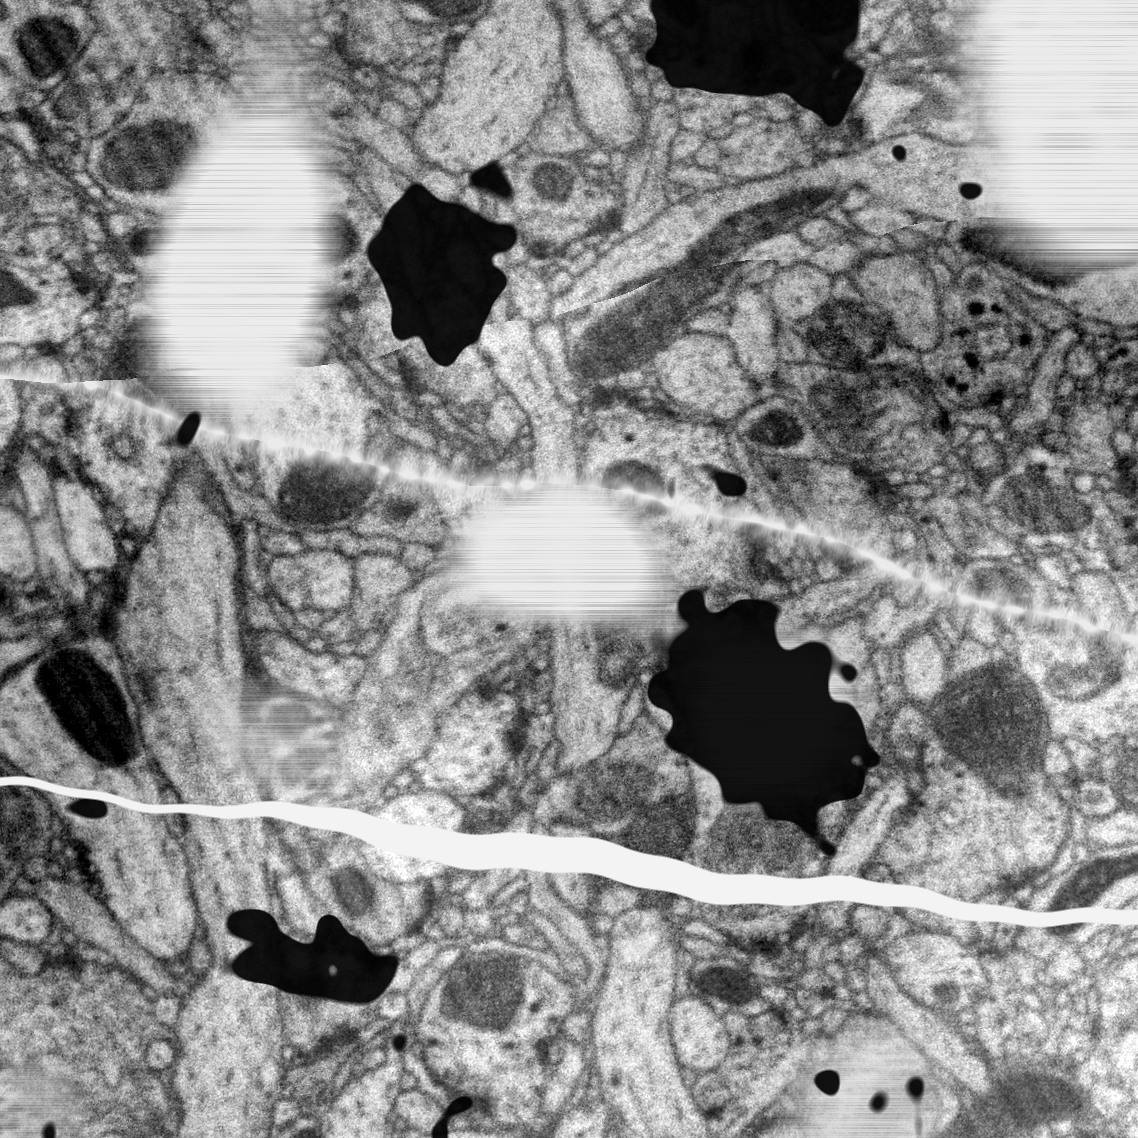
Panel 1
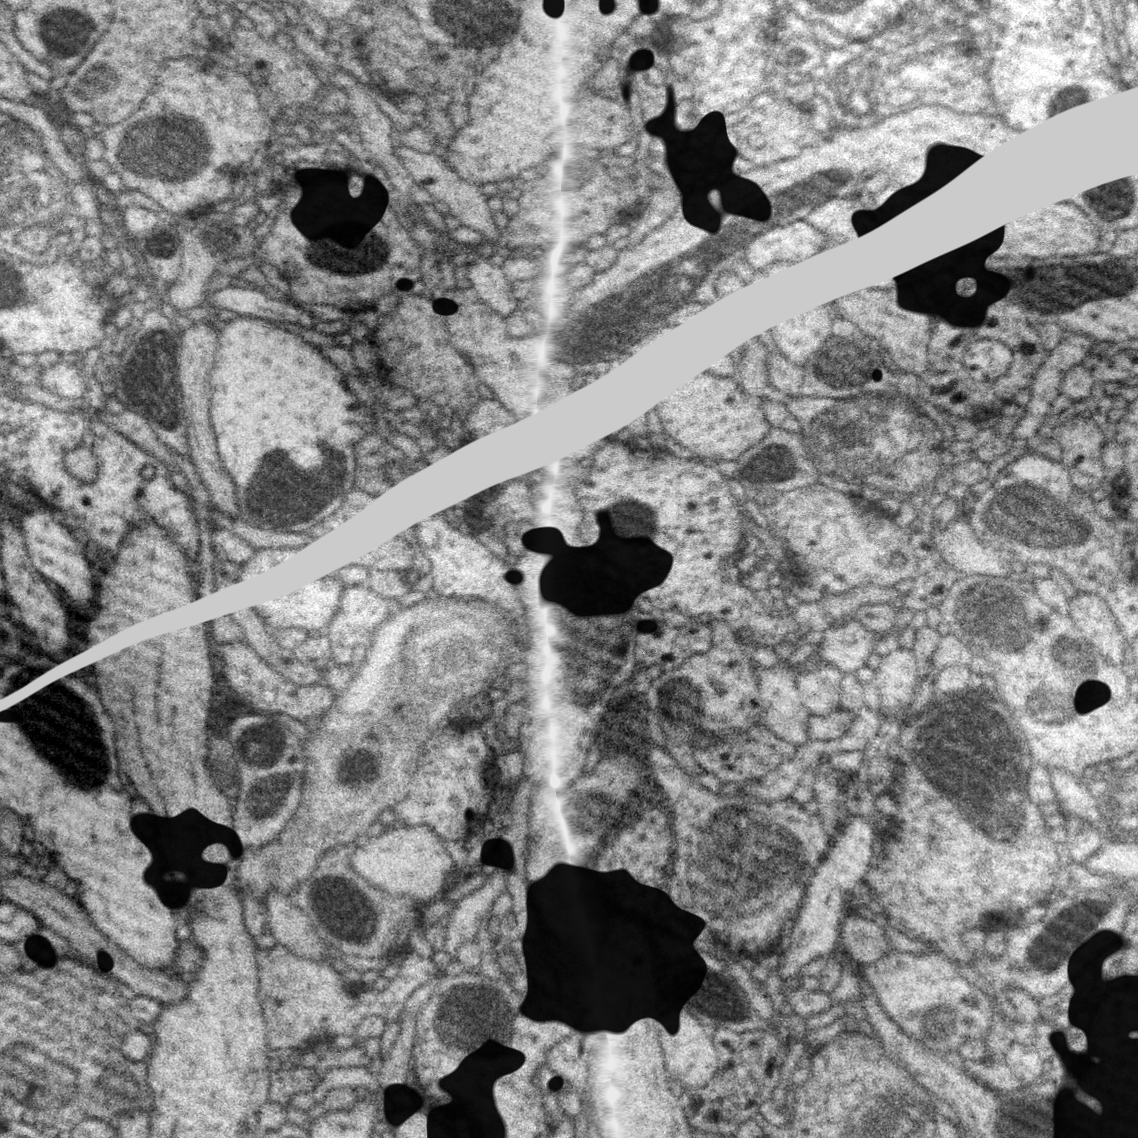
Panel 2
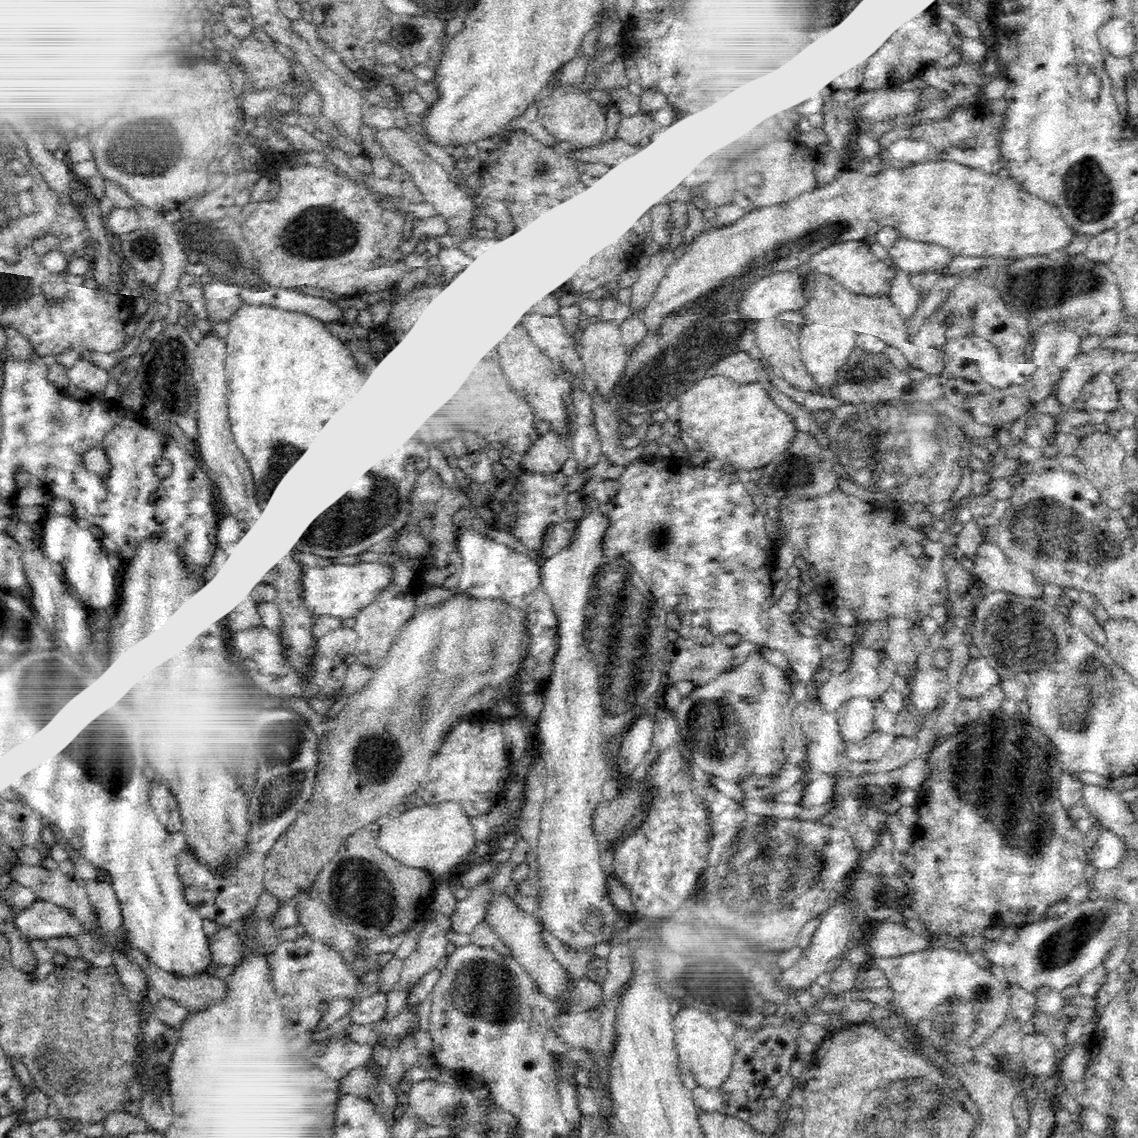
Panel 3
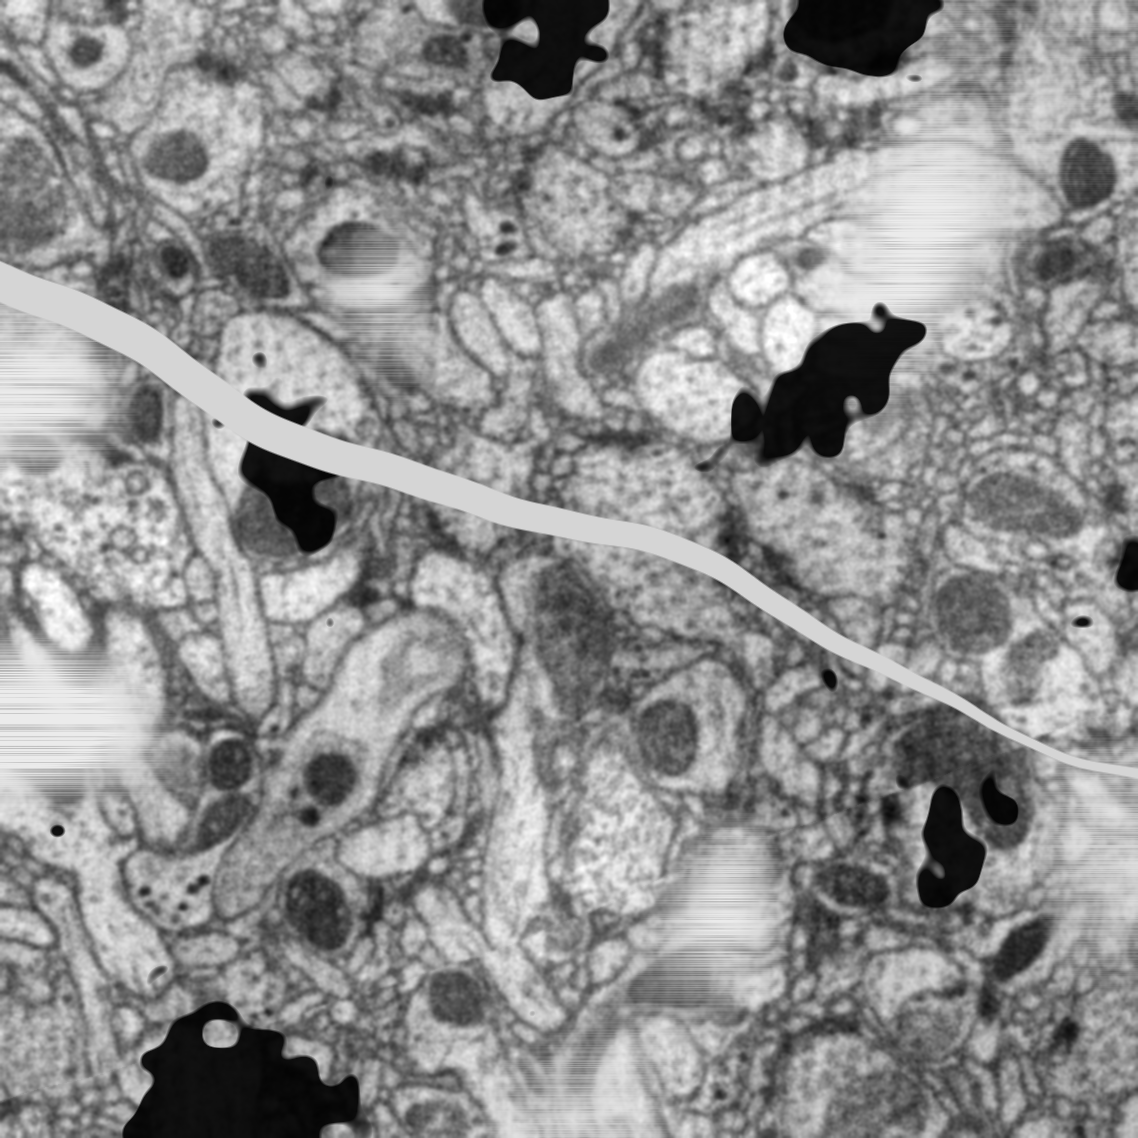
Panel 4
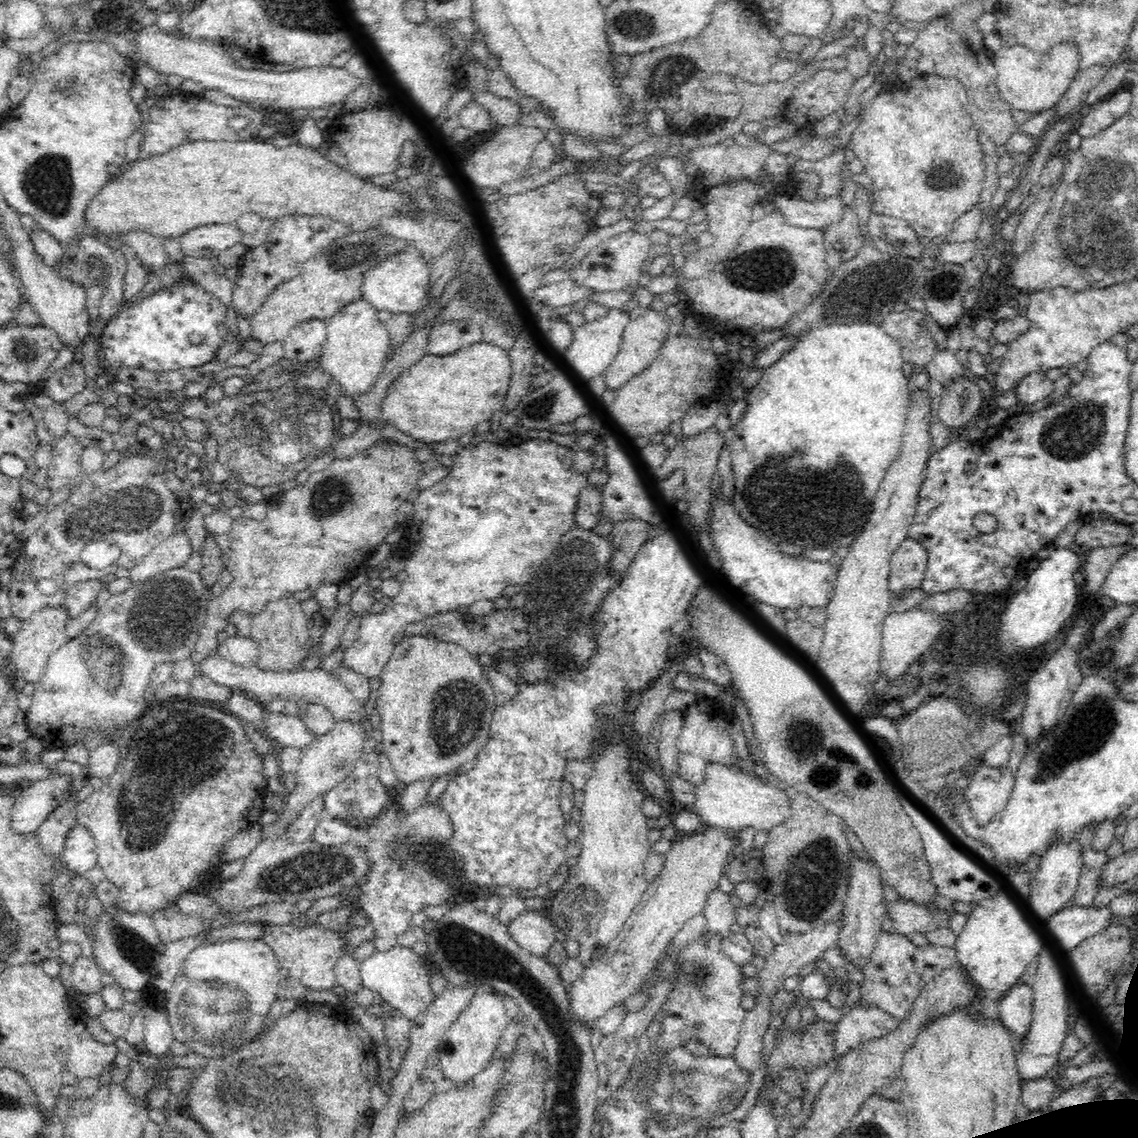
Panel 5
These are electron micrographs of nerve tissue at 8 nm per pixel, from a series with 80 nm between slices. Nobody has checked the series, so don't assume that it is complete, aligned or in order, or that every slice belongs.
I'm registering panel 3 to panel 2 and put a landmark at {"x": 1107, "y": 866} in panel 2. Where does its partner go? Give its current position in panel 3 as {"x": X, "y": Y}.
{"x": 1129, "y": 866}

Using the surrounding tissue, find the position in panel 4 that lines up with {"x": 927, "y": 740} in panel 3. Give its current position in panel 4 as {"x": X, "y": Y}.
{"x": 875, "y": 729}

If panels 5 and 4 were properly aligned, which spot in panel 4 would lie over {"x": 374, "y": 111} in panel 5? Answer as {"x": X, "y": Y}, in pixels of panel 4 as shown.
{"x": 781, "y": 120}

